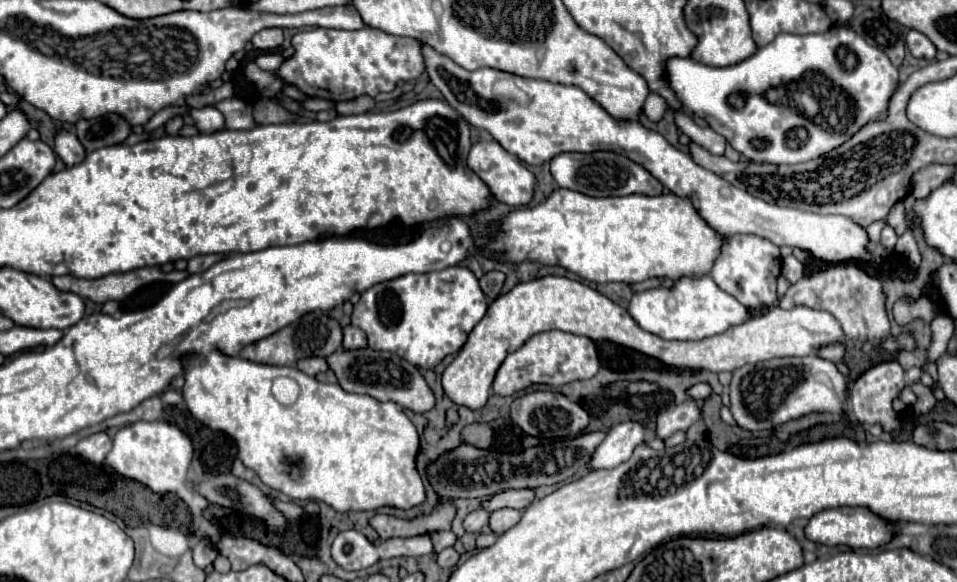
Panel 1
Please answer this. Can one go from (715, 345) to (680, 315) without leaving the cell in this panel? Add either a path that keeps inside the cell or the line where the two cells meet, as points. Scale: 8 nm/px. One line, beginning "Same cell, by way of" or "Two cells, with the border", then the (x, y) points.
Two cells, with the border (667, 340), (698, 341), (726, 332), (731, 327), (736, 327)

